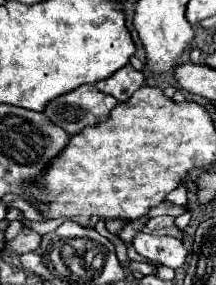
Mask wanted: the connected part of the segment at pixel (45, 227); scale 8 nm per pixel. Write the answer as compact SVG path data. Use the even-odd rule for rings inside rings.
M58 218L52 220L45 221L29 221L29 219L23 219L23 223L29 227L29 229L33 229L33 231L37 231L40 235L45 235L54 231L59 225L64 223L66 219Z

